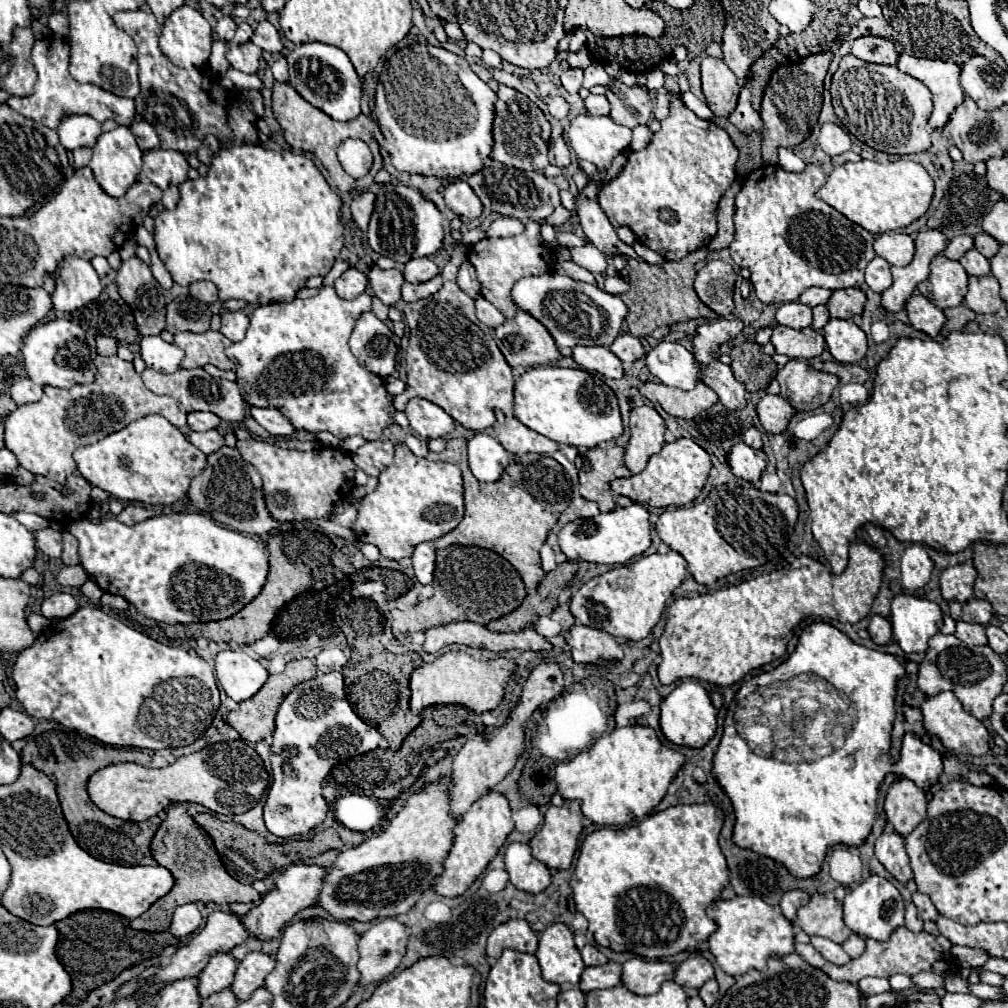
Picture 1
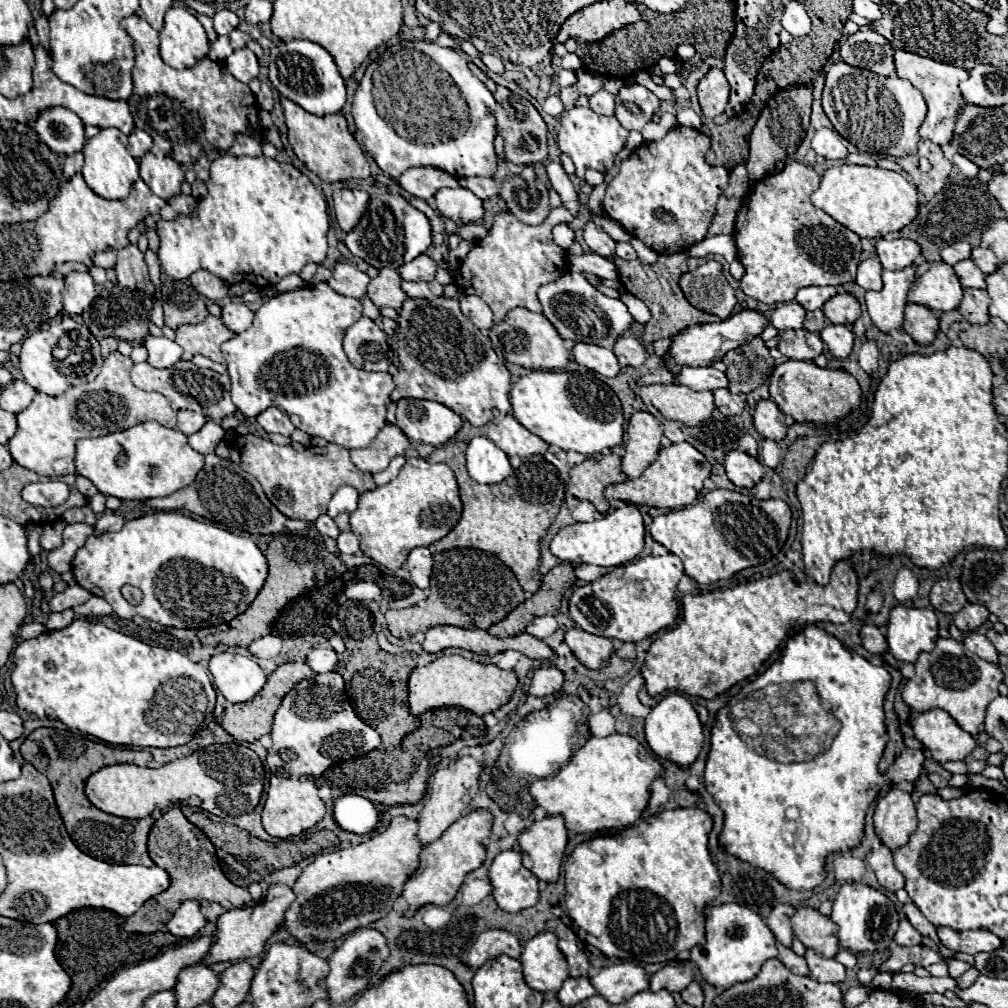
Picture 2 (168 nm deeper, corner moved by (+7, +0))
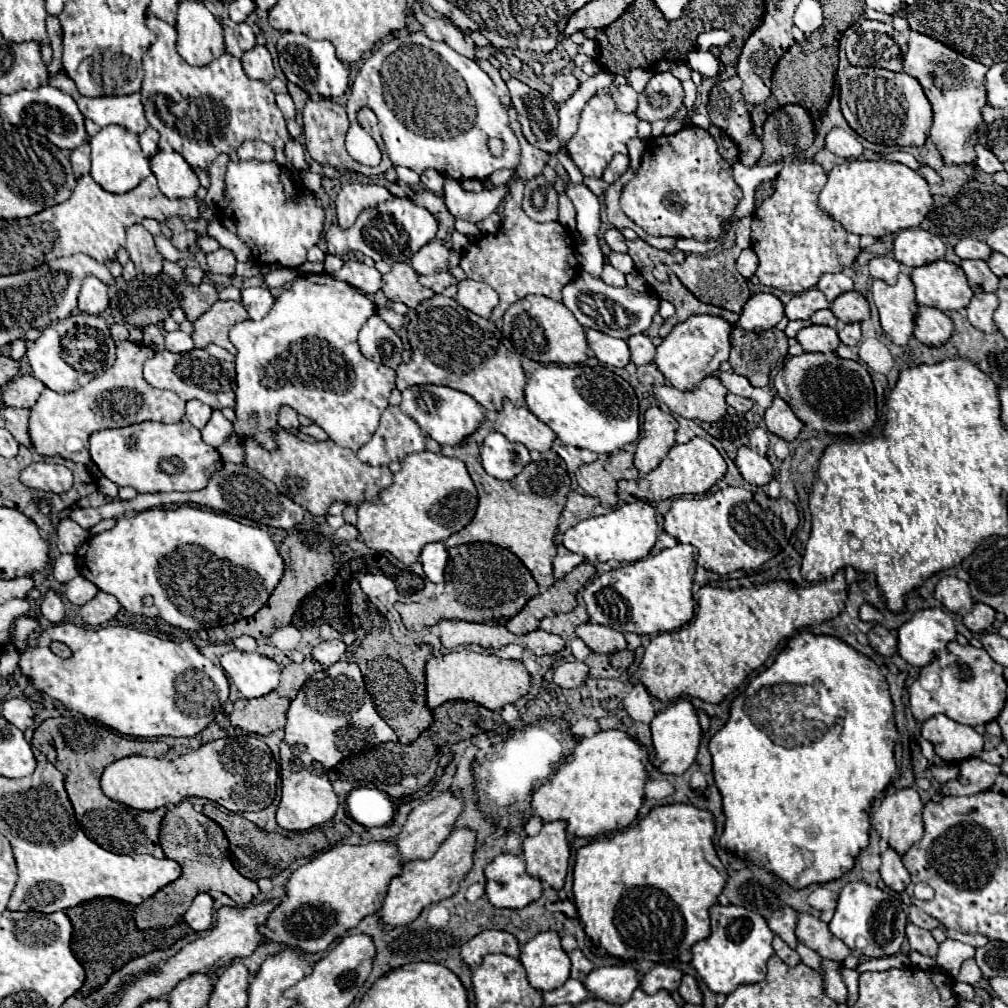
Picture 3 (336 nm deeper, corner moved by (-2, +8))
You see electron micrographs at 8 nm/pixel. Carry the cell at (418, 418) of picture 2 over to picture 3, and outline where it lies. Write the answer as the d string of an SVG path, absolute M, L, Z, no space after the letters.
M421 384L403 390L403 400L399 408L421 426L421 432L425 436L431 436L441 446L457 446L463 438L473 434L485 420L485 410L473 396L449 386L435 384Z

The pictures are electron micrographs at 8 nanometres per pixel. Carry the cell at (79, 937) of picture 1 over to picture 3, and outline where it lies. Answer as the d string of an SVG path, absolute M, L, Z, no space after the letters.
M96 898L88 902L79 904L75 908L67 908L65 914L71 918L71 924L73 924L73 936L75 936L75 942L77 946L83 942L83 948L79 946L77 948L77 958L89 966L87 970L87 980L81 988L83 994L91 994L95 990L99 990L107 978L123 968L129 960L137 958L137 956L143 956L147 952L153 952L153 950L165 950L165 948L171 948L179 938L187 936L187 926L183 922L173 926L173 928L165 928L165 930L139 930L133 922L133 914L131 914L131 906L129 904L123 904L121 900L109 899L109 898Z

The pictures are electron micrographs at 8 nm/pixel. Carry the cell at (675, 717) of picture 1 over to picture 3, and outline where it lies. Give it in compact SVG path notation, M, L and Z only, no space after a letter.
M681 698L673 702L665 712L655 716L651 722L651 740L655 750L653 766L661 774L683 774L695 762L699 740L701 740L701 728L699 728L693 706Z

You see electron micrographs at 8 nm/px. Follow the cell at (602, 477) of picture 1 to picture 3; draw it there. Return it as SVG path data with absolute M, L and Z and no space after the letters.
M619 450L607 458L599 458L593 464L583 464L575 472L577 484L587 496L599 498L603 508L617 504L617 482L637 480L639 472L633 466L633 454Z

